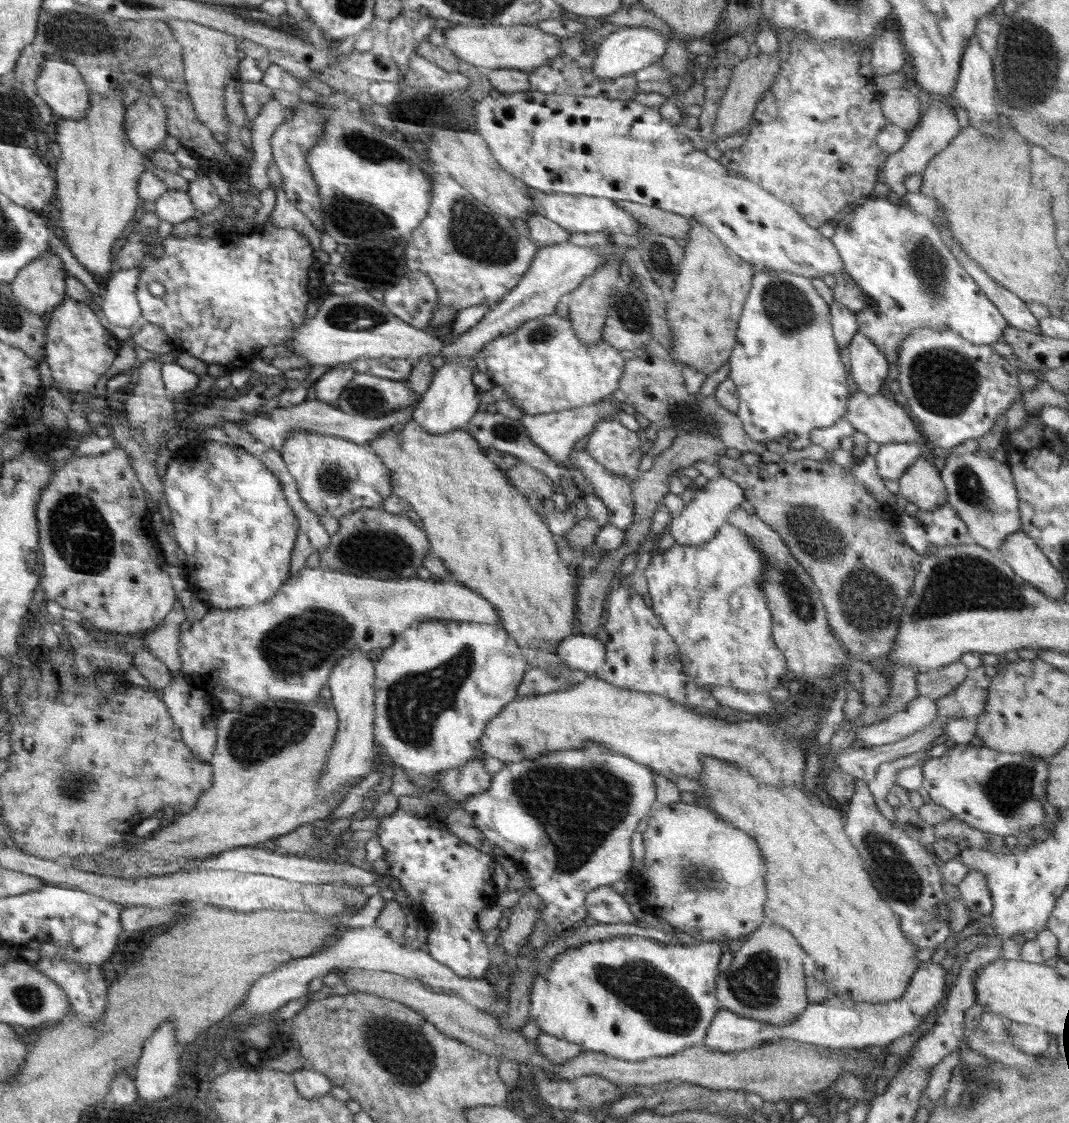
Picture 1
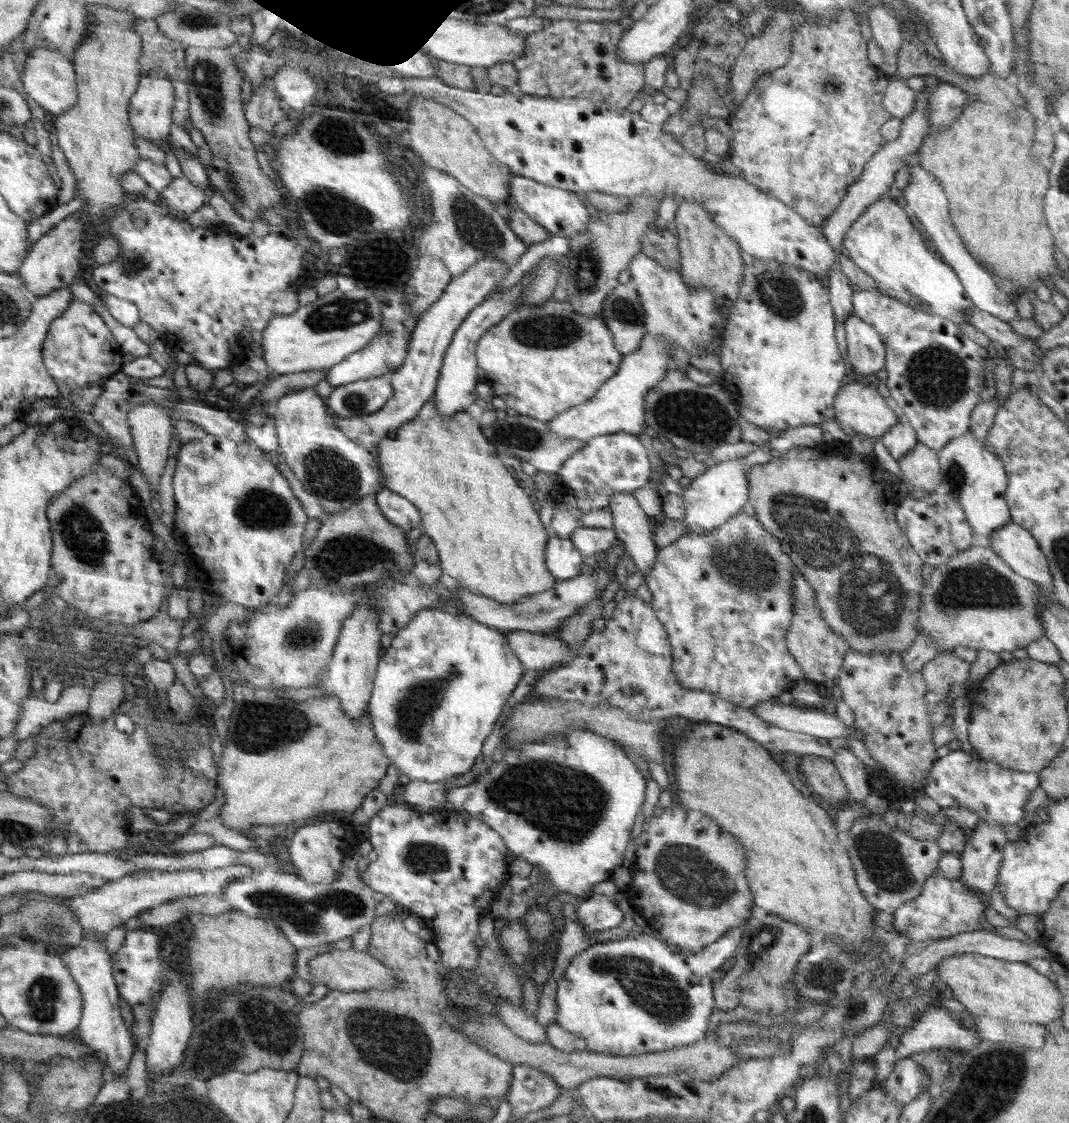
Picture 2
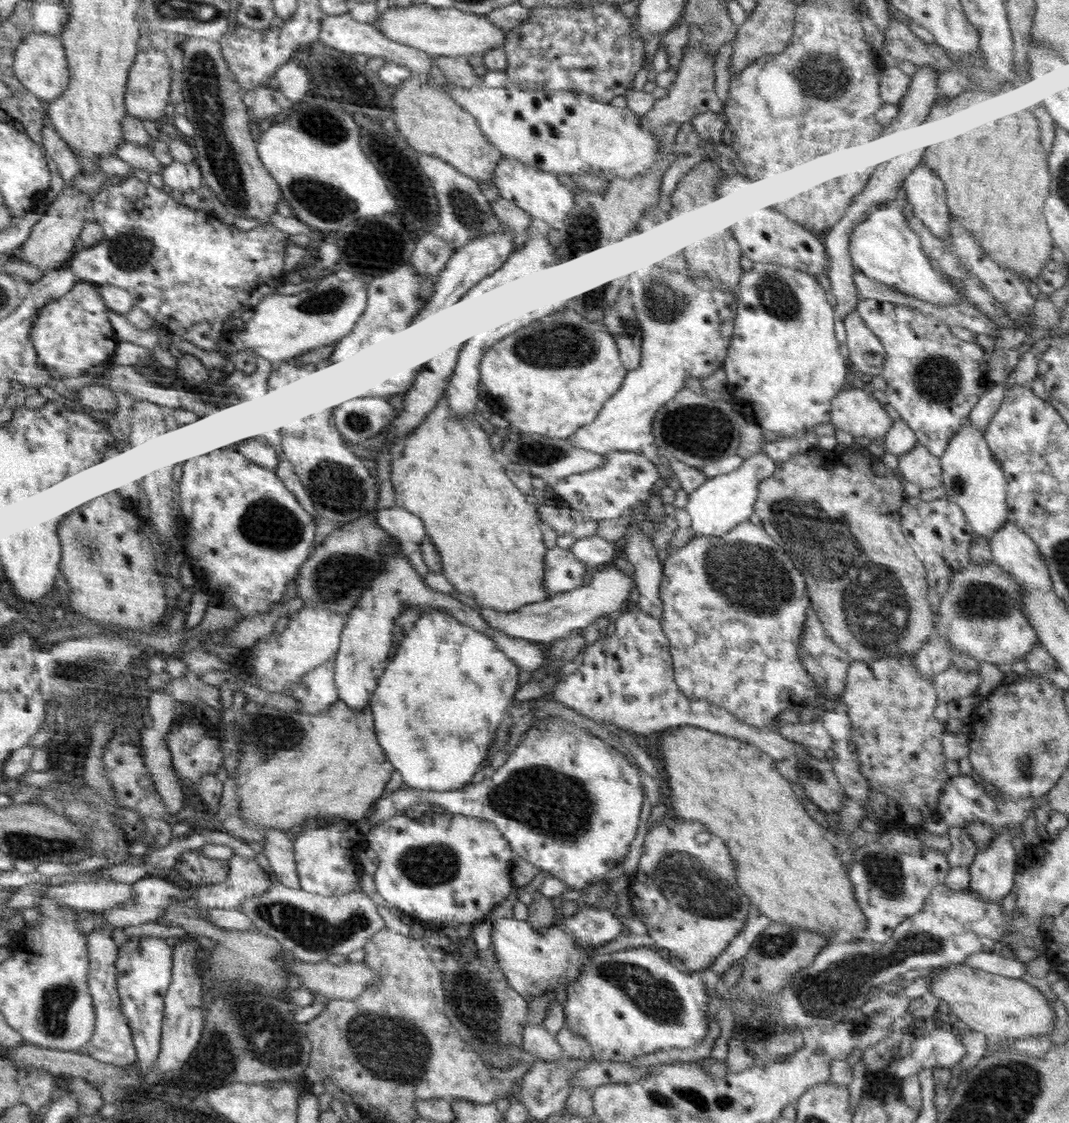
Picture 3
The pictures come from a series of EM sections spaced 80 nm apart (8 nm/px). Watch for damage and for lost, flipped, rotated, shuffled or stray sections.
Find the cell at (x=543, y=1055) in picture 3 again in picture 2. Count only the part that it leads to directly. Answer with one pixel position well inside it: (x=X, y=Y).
(x=526, y=1027)

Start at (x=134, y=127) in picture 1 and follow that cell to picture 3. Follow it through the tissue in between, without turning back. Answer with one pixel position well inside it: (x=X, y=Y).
(x=148, y=88)

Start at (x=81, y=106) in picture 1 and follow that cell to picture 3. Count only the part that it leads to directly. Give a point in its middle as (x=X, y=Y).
(x=40, y=65)

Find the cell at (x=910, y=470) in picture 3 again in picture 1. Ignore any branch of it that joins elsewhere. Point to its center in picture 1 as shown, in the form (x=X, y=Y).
(x=922, y=484)

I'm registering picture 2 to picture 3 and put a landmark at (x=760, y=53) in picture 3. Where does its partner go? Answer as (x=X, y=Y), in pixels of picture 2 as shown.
(x=765, y=65)

